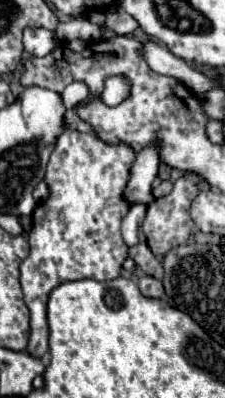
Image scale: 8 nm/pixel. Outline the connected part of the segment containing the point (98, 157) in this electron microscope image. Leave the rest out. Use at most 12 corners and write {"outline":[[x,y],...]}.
{"outline":[[59,137],[21,263],[27,353],[57,285],[111,281],[135,151]]}

